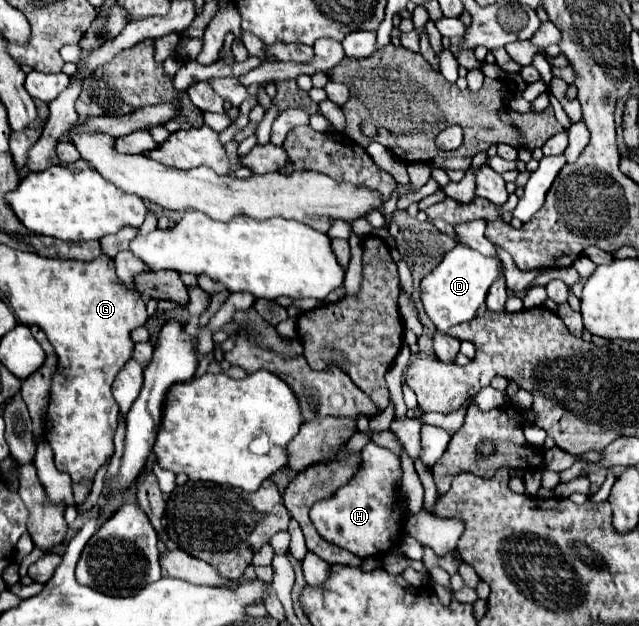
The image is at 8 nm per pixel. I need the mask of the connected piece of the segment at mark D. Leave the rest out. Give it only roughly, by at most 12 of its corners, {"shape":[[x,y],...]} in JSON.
{"shape":[[457,244],[421,280],[437,330],[469,322],[503,274]]}

